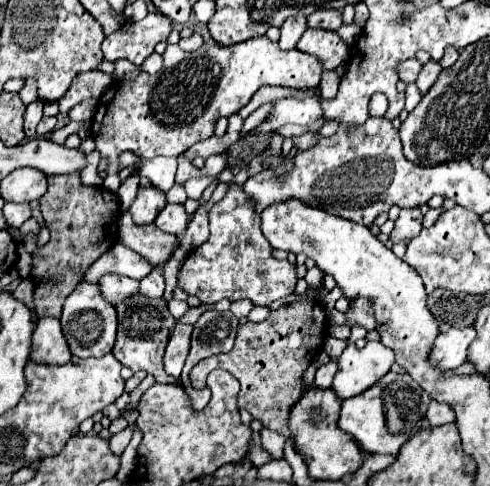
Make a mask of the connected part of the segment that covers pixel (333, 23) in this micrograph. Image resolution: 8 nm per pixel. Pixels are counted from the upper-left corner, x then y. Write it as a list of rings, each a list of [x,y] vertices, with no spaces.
[[[317,10],[311,16],[307,16],[307,26],[309,28],[325,28],[335,32],[341,26],[341,12],[337,10]]]

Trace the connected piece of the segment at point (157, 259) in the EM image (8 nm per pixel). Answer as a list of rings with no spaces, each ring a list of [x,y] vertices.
[[[129,214],[119,220],[121,243],[143,256],[152,266],[168,261],[178,247],[177,237],[167,234],[155,224],[137,226]]]

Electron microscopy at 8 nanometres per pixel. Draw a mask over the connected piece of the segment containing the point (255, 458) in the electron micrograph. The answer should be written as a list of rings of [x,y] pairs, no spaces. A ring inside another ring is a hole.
[[[253,432],[252,434],[246,458],[256,467],[262,466],[272,460],[271,455],[263,450],[258,432]]]

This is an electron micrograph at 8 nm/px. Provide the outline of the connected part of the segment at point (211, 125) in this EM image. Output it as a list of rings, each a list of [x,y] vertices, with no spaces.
[[[259,36],[241,44],[225,46],[201,46],[195,52],[185,52],[177,44],[169,44],[163,52],[163,68],[157,76],[149,76],[141,72],[135,80],[113,82],[111,88],[99,98],[95,108],[95,116],[91,122],[91,136],[97,144],[101,158],[107,160],[107,178],[103,186],[111,192],[117,192],[117,158],[123,152],[133,152],[139,158],[155,158],[155,156],[179,156],[195,142],[207,140],[215,134],[215,124],[219,118],[229,118],[239,112],[261,86],[287,86],[295,90],[315,88],[321,82],[321,62],[315,56],[309,56],[299,50],[281,50],[267,36]]]

